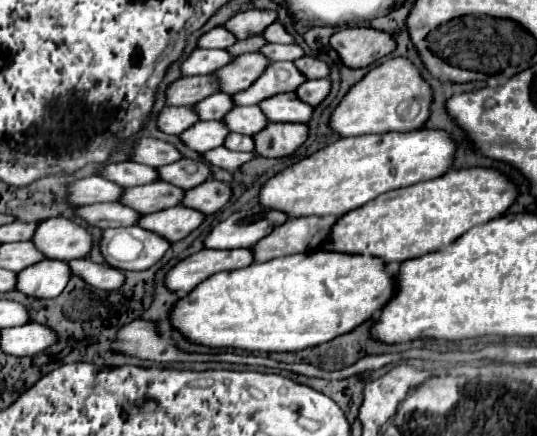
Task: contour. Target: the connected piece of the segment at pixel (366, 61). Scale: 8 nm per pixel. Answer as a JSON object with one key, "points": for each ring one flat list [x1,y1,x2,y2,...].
{"points":[[348,27,330,37,332,49,346,67,368,67,394,51,394,39,376,29]]}

